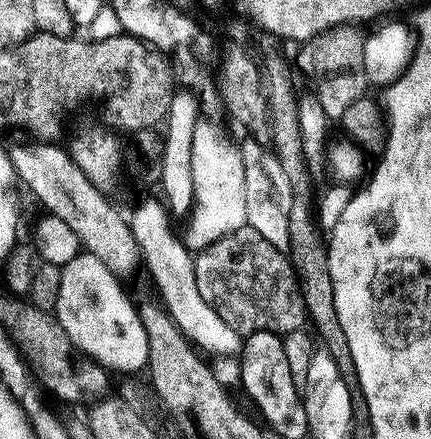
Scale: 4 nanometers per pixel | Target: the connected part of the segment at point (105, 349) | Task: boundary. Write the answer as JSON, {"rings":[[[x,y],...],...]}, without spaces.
{"rings":[[[89,250],[79,251],[78,256],[63,265],[61,270],[60,298],[54,312],[71,344],[103,369],[126,372],[122,374],[137,373],[136,362],[150,356],[150,342],[143,317],[138,317],[133,302],[122,289],[123,281]]]}

